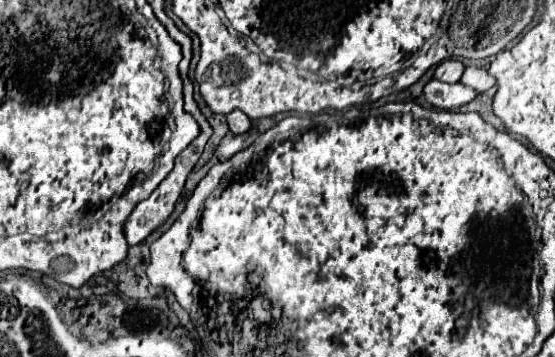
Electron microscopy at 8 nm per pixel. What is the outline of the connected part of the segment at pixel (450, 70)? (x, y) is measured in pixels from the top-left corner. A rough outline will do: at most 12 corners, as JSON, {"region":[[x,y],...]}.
{"region":[[443,60],[435,68],[441,82],[459,82],[463,64],[459,60]]}

